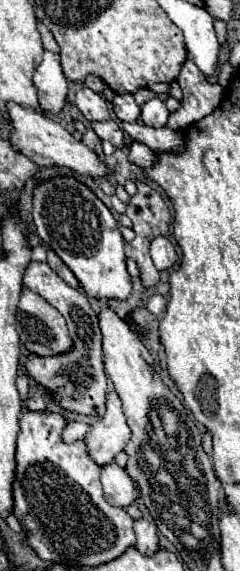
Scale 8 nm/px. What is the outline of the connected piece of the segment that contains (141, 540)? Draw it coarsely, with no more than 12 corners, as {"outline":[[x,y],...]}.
{"outline":[[144,517],[134,521],[136,549],[158,551],[156,525]]}

